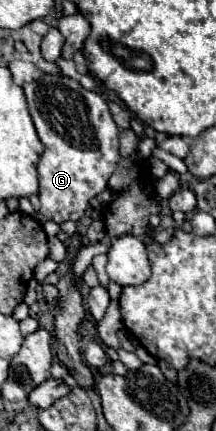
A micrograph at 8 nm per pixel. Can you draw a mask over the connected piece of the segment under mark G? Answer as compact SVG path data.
M43 75L41 79L37 79L33 83L25 83L23 91L25 91L27 103L29 103L29 113L35 123L37 135L39 135L41 143L45 145L45 151L37 165L39 213L45 219L55 221L57 225L61 225L65 221L79 221L87 211L89 201L107 189L109 177L117 169L117 163L121 159L119 127L115 125L115 121L109 113L107 101L99 93L83 89L81 83L75 79L69 79L63 75Z

